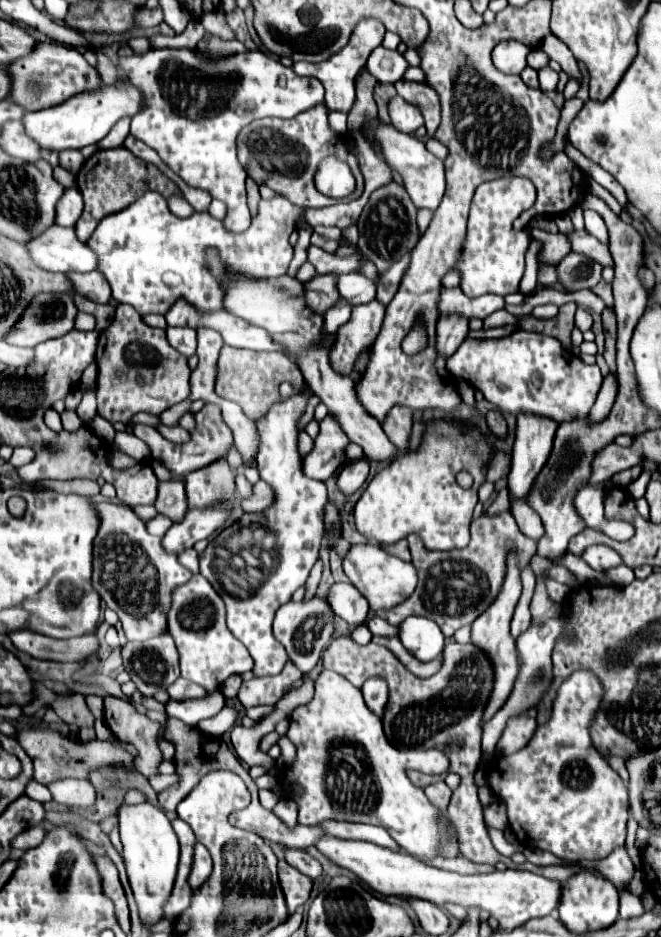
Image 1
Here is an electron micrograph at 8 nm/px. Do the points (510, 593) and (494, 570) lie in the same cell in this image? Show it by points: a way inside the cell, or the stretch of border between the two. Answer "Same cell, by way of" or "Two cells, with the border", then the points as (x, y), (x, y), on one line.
Two cells, with the border (488, 609), (491, 603), (496, 600), (497, 595), (500, 594), (501, 585), (504, 583), (505, 563), (509, 554), (509, 547)

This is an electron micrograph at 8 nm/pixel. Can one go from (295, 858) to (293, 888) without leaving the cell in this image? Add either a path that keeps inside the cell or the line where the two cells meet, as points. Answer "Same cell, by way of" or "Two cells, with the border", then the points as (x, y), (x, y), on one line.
Two cells, with the border (285, 859), (292, 868), (317, 882)

